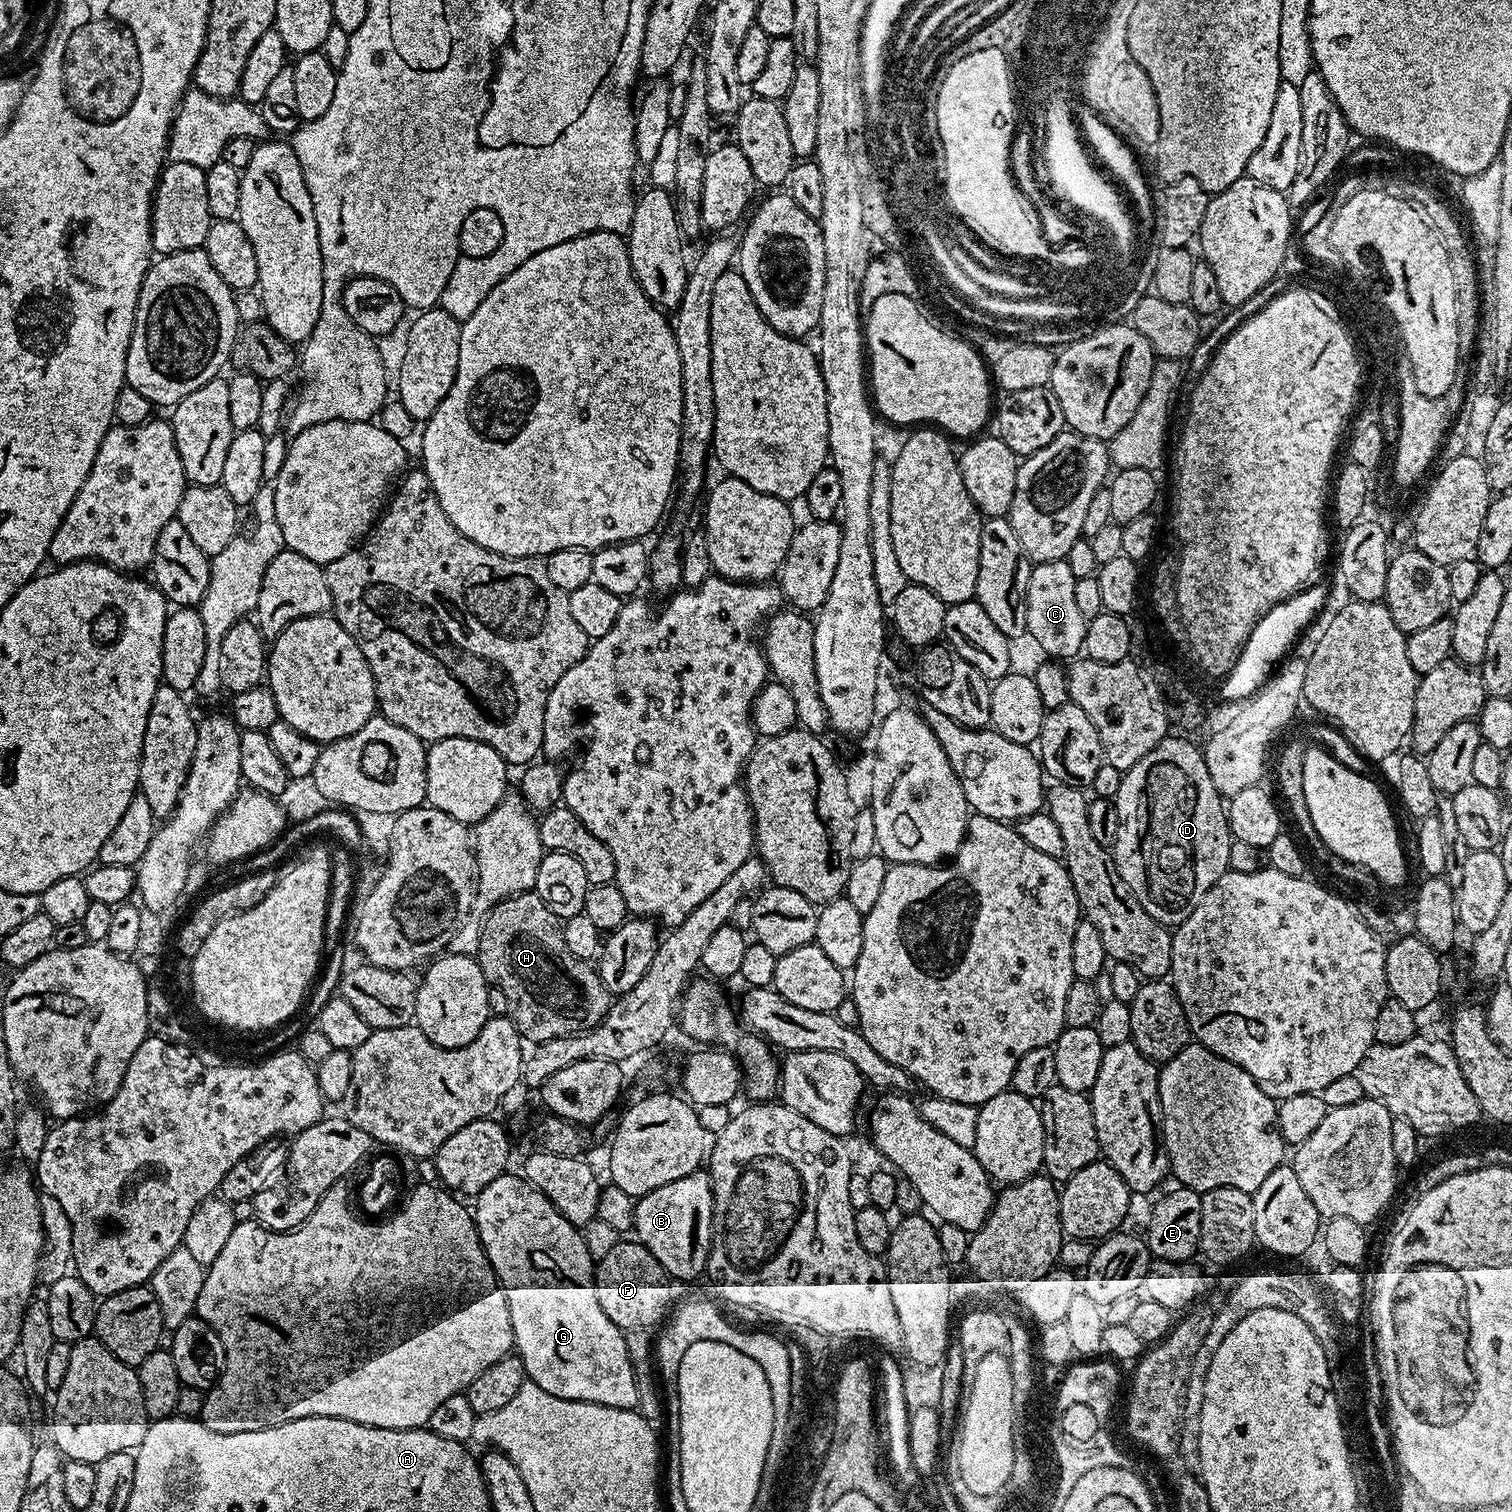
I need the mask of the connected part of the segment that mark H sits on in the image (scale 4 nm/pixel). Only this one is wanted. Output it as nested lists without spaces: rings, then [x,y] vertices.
[[[534,890],[499,900],[487,909],[485,916],[488,917],[484,924],[479,925],[480,941],[474,959],[489,985],[506,994],[506,1002],[510,1002],[508,1015],[516,1023],[516,1029],[525,1041],[532,1040],[531,1043],[537,1045],[550,1042],[552,1038],[577,1036],[579,1032],[588,1032],[599,1026],[614,1003],[613,997],[602,982],[599,971],[589,961],[574,958],[574,954],[570,954],[560,917],[549,910],[546,902],[542,902]]]

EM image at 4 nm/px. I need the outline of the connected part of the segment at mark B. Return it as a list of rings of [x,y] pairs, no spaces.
[[[707,1171],[691,1172],[686,1178],[666,1182],[666,1186],[639,1197],[634,1236],[677,1281],[703,1277],[712,1249],[712,1183]]]

